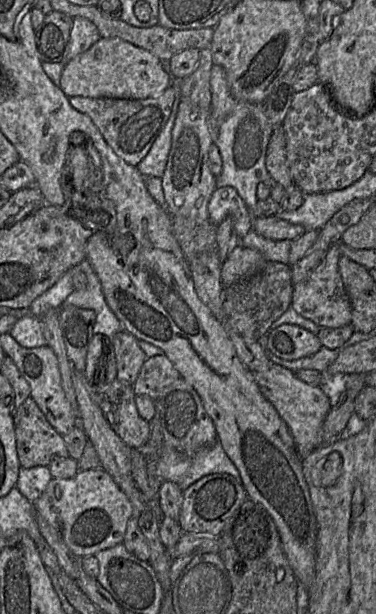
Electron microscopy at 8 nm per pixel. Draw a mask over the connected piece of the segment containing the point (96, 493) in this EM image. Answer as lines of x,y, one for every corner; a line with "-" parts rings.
102,468
79,470
72,478
52,478
40,497
33,503
37,516
44,518
59,534
76,557
92,556
101,550
122,543
133,506
114,479

